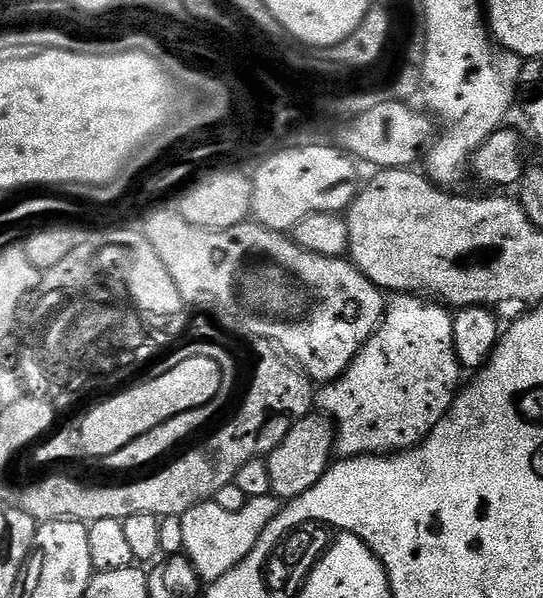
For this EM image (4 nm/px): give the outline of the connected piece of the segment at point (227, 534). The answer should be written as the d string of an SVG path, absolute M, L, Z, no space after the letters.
M273 495L249 499L242 510L222 510L222 506L215 502L196 504L180 517L183 555L201 581L217 580L248 556L268 523L280 513L281 507L281 501Z

